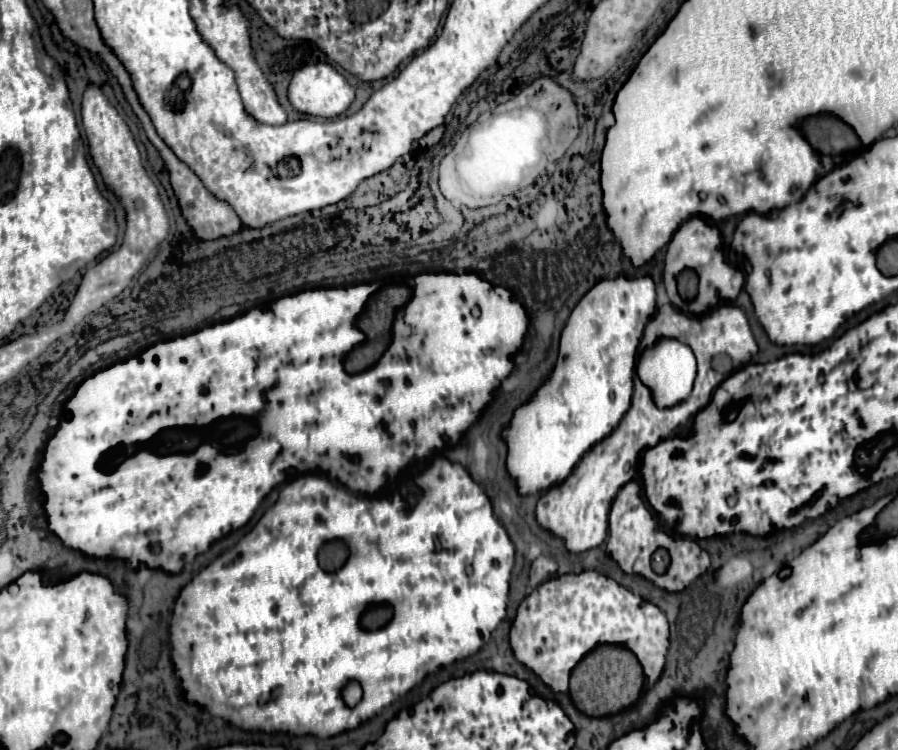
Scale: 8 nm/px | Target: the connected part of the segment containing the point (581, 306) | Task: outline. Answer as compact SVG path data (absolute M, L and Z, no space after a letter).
M623 276L615 280L601 280L595 284L573 308L559 344L557 362L549 378L531 394L531 398L521 404L509 424L503 428L501 438L507 444L507 474L515 480L519 494L539 494L563 482L577 462L589 452L601 438L607 438L629 410L631 392L633 392L633 374L635 374L635 354L637 344L643 334L645 324L655 312L655 284L651 278L627 280Z

